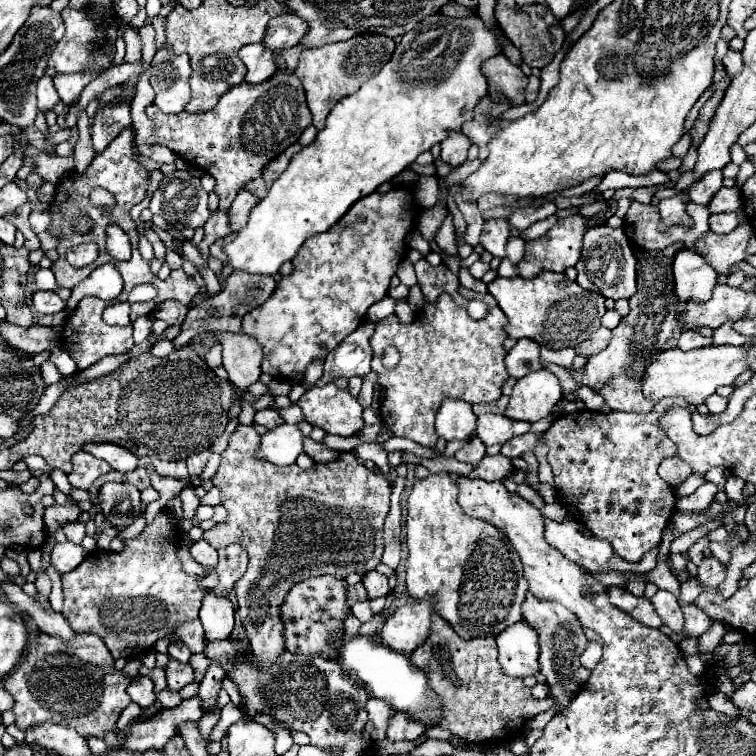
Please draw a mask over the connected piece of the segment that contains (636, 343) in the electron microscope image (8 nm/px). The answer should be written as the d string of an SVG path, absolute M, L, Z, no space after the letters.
M680 243L666 247L662 251L642 251L638 257L638 291L630 297L630 313L622 317L620 325L612 331L610 345L600 351L598 355L590 357L586 361L586 367L582 369L580 385L586 387L600 387L600 395L604 397L604 403L610 409L616 411L632 411L632 413L644 413L654 407L648 399L642 395L642 383L644 383L644 369L652 359L656 359L656 353L662 351L668 337L672 337L674 329L678 327L678 307L680 301L674 293L674 275L672 275L672 261L676 251L682 249Z

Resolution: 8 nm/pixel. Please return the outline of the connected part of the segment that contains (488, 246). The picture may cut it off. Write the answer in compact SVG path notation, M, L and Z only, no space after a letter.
M488 219L484 223L484 231L480 237L480 243L488 253L494 257L504 259L506 257L506 243L510 239L510 227L506 219Z

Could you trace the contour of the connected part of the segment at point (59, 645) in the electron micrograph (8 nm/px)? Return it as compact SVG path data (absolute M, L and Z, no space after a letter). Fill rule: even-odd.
M46 633L34 635L26 647L20 663L6 675L4 689L14 697L16 727L26 733L42 721L54 721L76 729L82 737L104 737L116 729L120 713L128 707L126 687L138 679L128 677L114 667L114 659L98 635L82 633L72 641L48 637ZM72 709L72 711L58 711Z

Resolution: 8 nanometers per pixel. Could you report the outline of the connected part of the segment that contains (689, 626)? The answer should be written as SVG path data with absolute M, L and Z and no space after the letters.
M684 605L682 611L684 611L684 629L682 629L682 633L670 635L670 639L674 643L680 643L684 639L696 639L702 633L706 633L708 627L712 625L712 619L708 619L708 615L694 605Z

